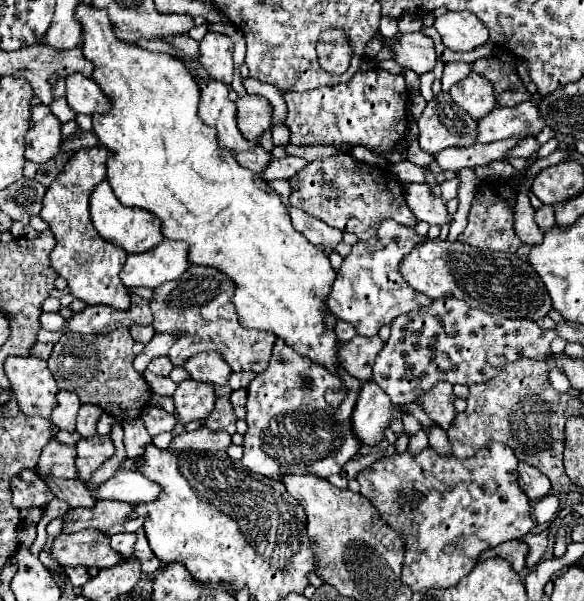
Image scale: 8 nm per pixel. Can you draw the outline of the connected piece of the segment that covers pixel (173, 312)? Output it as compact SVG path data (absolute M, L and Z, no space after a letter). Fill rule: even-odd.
M193 264L181 278L155 288L155 298L151 300L151 310L155 316L153 328L157 332L169 330L179 336L179 340L169 350L169 358L175 366L181 366L189 356L197 352L217 350L235 372L265 370L271 358L275 334L261 330L245 330L245 326L239 324L237 310L231 302L235 288L237 286L233 284L233 280L225 278L221 270L197 264Z

